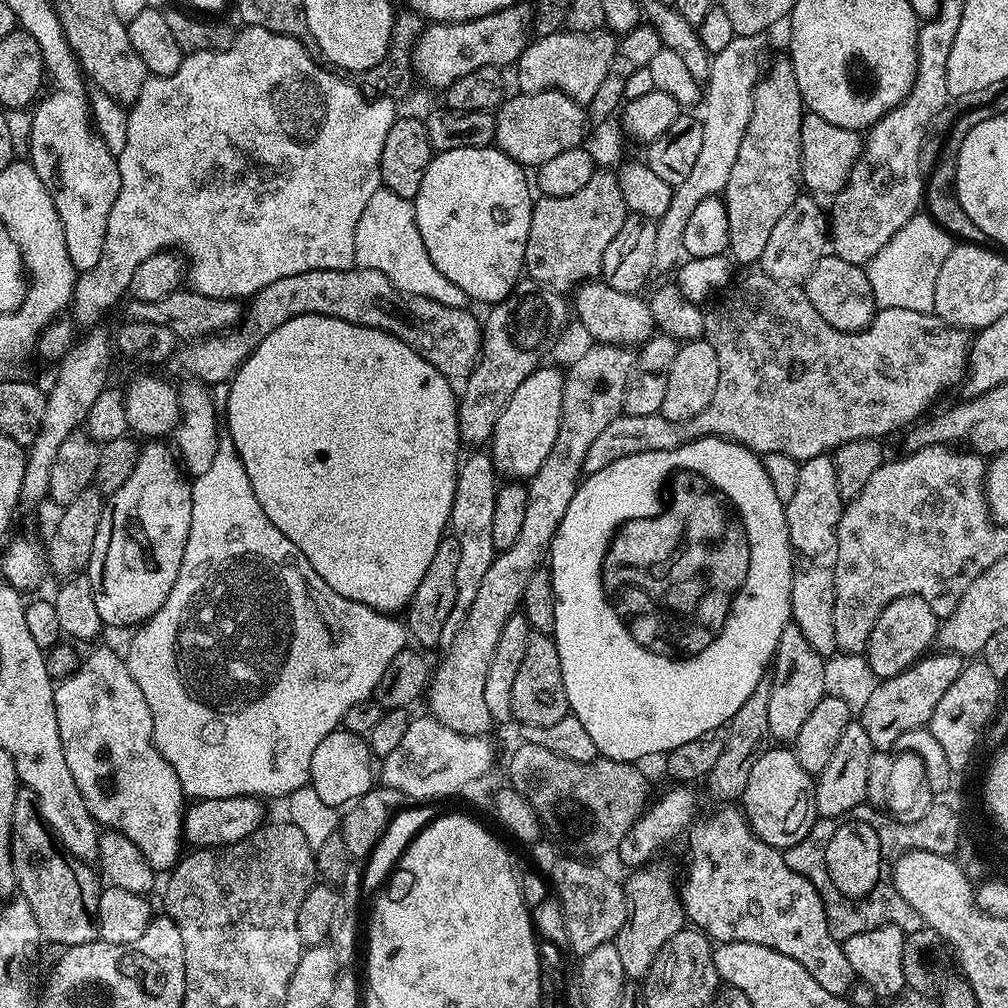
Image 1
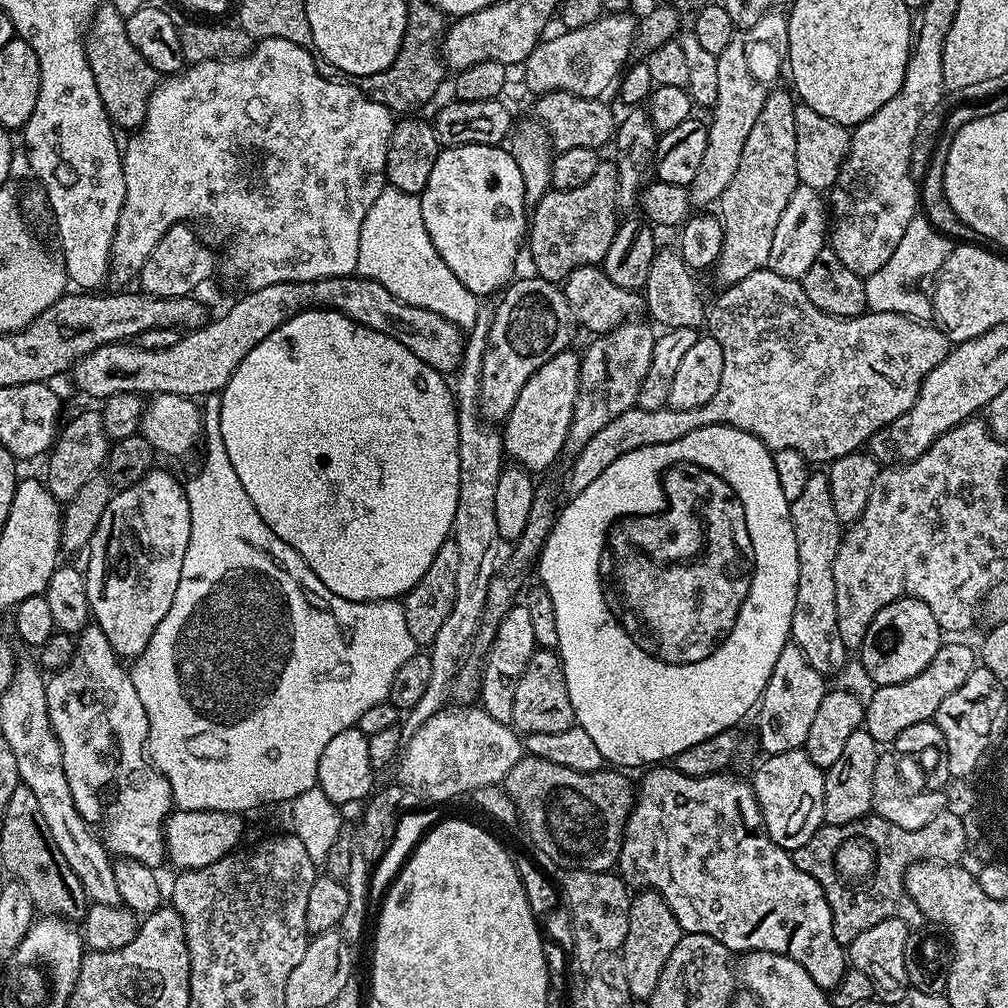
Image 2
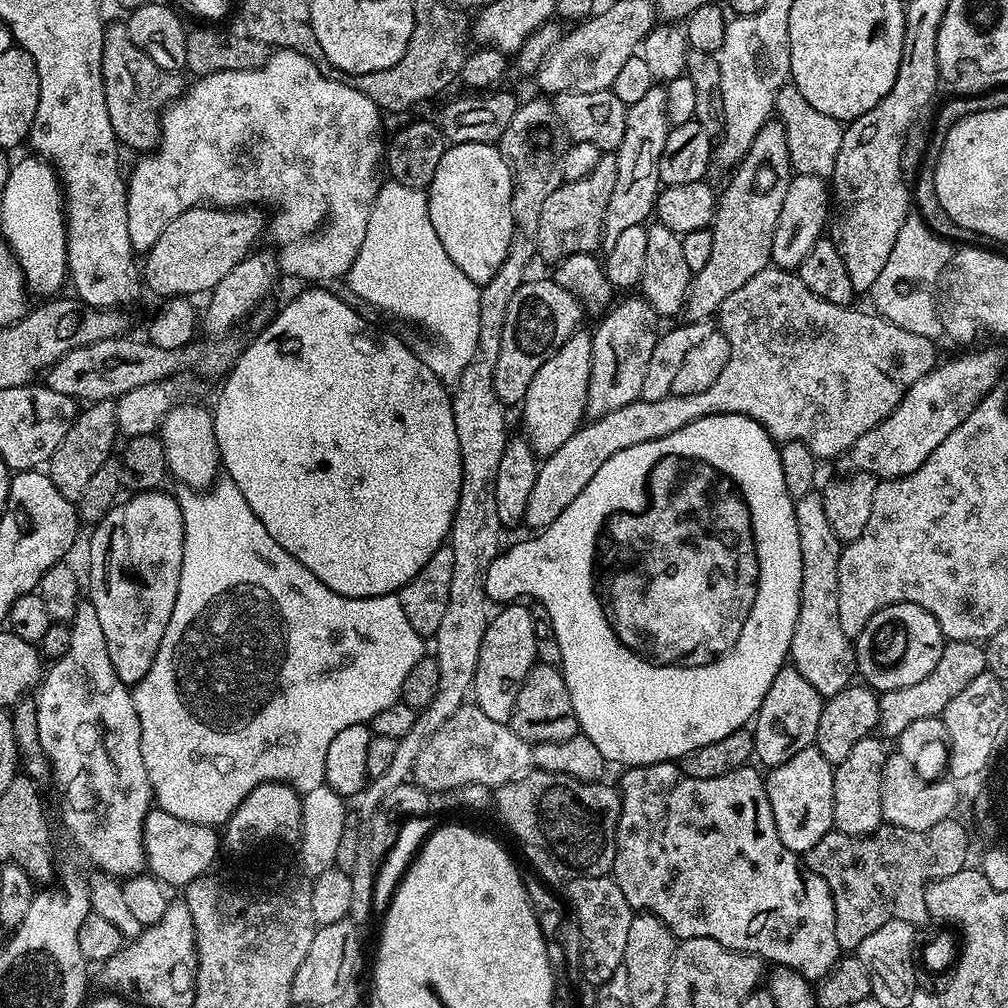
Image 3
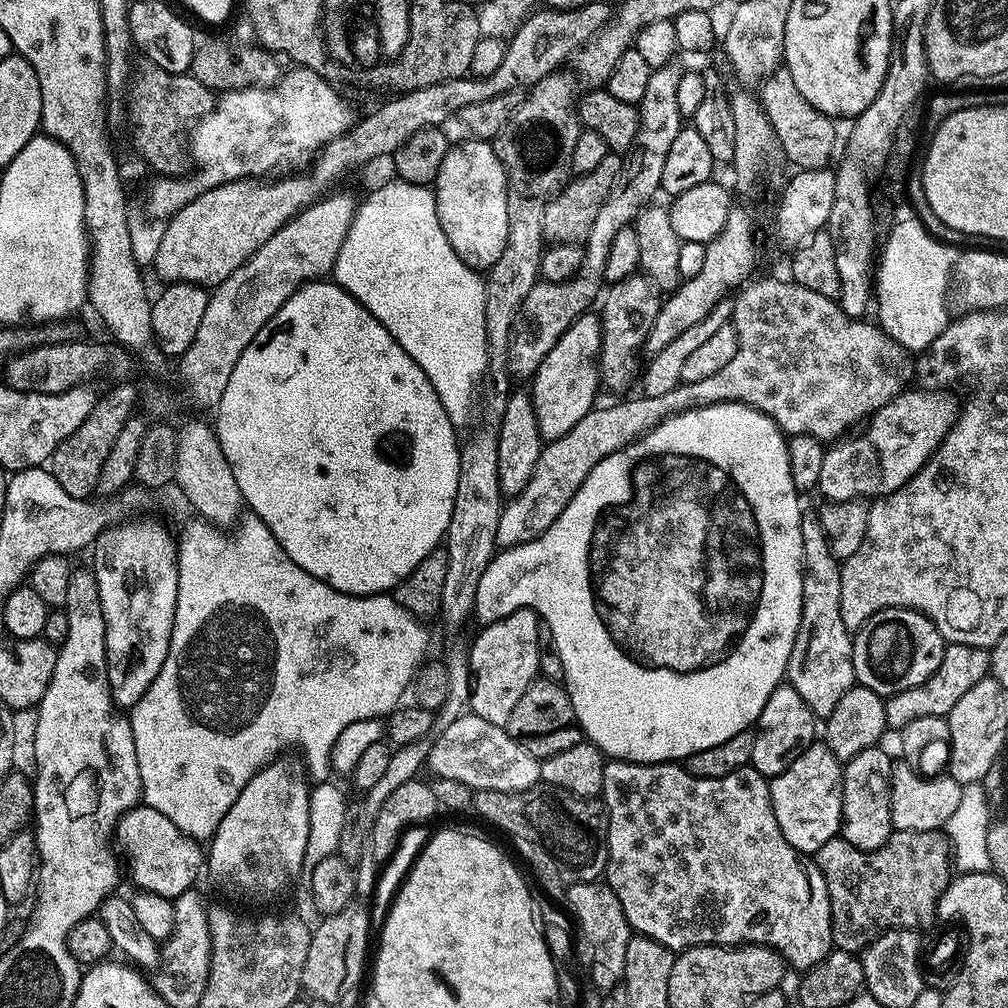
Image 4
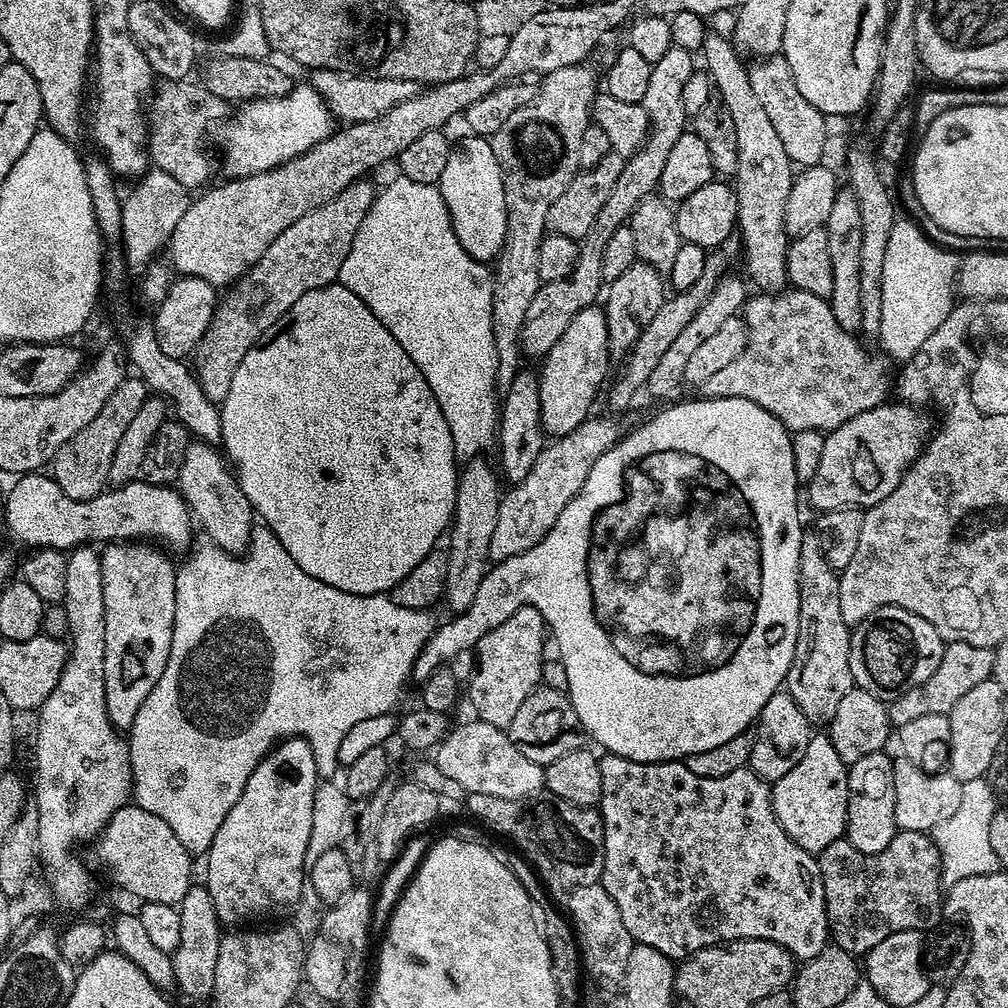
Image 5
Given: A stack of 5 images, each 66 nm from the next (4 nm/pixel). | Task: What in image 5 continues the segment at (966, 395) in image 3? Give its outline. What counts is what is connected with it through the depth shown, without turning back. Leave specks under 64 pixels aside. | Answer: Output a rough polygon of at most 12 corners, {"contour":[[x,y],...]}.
{"contour":[[885,402],[824,437],[817,513],[867,510],[916,463],[924,412]]}

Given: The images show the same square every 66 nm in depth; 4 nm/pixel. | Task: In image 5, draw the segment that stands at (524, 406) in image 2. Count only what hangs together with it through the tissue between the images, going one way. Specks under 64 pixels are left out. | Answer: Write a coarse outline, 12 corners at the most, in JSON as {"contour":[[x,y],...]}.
{"contour":[[603,307],[578,310],[542,358],[540,427],[570,434],[608,372]]}

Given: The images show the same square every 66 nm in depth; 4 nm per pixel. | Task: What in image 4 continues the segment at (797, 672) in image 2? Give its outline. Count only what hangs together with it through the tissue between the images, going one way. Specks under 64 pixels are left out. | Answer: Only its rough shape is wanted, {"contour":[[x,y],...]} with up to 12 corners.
{"contour":[[784,682],[755,722],[751,767],[782,774],[818,736],[818,717]]}

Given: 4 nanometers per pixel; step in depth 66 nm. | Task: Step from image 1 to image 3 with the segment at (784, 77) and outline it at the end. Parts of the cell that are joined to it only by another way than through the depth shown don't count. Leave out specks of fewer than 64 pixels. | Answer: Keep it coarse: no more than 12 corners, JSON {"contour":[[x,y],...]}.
{"contour":[[779,119],[719,193],[683,315],[711,321],[772,264],[794,175]]}

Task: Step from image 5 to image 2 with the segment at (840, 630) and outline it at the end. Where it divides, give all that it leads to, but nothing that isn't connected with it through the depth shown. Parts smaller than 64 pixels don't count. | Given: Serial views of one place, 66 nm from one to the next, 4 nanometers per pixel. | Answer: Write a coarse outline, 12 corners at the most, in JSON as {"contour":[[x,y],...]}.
{"contour":[[823,471],[791,501],[791,643],[825,678],[844,668],[834,558],[842,525]]}

